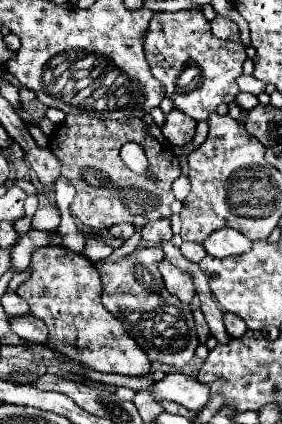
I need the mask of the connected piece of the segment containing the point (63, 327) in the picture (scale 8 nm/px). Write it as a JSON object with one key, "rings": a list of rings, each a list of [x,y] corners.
{"rings":[[[48,245],[34,251],[30,267],[34,273],[18,287],[18,295],[28,301],[32,315],[40,317],[48,325],[46,347],[100,373],[118,373],[128,377],[142,377],[150,373],[152,363],[144,349],[100,303],[102,281],[92,261],[66,247]]]}

